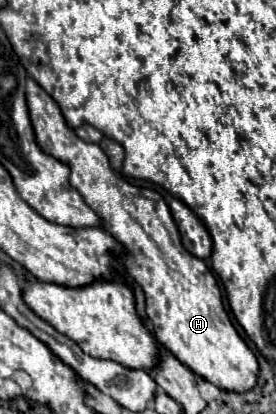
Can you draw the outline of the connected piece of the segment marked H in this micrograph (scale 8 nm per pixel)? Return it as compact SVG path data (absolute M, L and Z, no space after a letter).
M27 80L27 108L29 108L29 118L31 118L31 126L35 132L35 140L39 144L39 148L57 158L59 162L67 164L71 168L71 186L79 190L79 194L83 196L83 200L99 214L103 228L117 238L125 250L129 252L119 264L125 266L125 270L129 272L129 276L139 282L139 286L145 292L145 302L147 302L147 318L153 324L153 334L155 338L181 362L185 364L193 374L205 378L207 382L215 384L221 390L227 392L249 392L249 388L253 388L253 384L257 384L257 358L253 354L253 350L247 346L247 342L235 332L225 306L223 306L223 298L221 298L221 290L219 284L215 280L215 276L211 274L211 270L205 266L205 262L197 256L193 256L191 252L187 252L181 244L181 236L179 230L173 222L173 216L169 212L169 206L165 204L163 196L155 190L145 190L145 188L137 188L133 184L129 184L125 178L121 178L119 174L113 172L113 168L109 166L109 158L105 156L105 152L101 150L99 144L93 142L83 142L65 122L59 104L35 82L35 80Z

